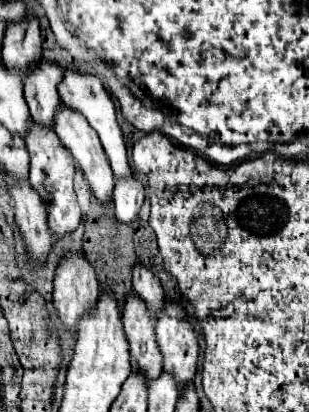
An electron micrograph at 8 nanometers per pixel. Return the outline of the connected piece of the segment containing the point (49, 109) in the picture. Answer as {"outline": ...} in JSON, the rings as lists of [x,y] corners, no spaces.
{"outline":[[[41,59],[41,65],[25,77],[25,101],[29,105],[31,117],[47,127],[53,127],[53,117],[61,103],[57,93],[57,83],[63,79],[63,69],[47,59]]]}

